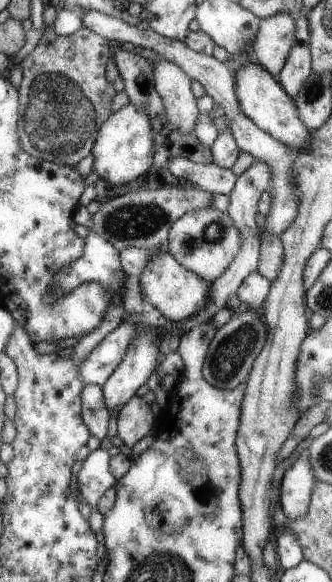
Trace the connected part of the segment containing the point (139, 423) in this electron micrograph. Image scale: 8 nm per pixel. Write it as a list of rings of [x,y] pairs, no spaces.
[[[136,396],[121,407],[116,417],[117,437],[129,448],[151,432],[151,425],[155,421],[149,405],[141,397]]]

